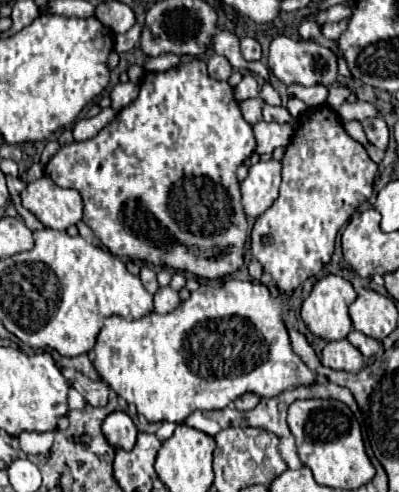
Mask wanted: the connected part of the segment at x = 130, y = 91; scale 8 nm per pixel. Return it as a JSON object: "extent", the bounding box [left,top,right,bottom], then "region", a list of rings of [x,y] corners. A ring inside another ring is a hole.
{"extent":[110,82,140,110],"region":[[[132,82],[118,84],[118,86],[112,90],[112,94],[110,94],[114,110],[120,110],[120,108],[128,106],[128,104],[138,96],[138,90],[140,90],[140,86],[138,86],[138,84],[132,84]]]}

